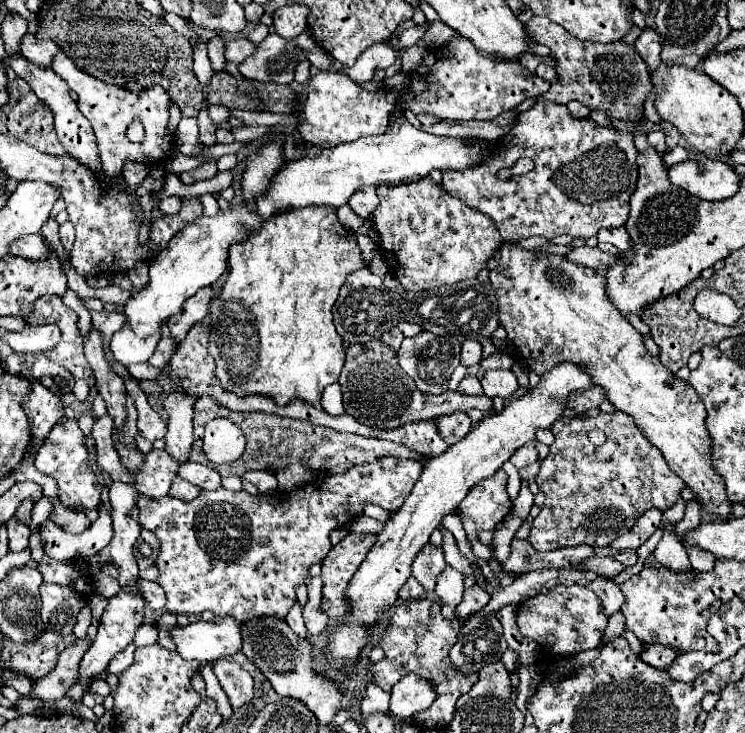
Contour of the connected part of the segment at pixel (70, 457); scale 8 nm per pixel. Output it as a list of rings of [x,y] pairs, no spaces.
[[[61,420],[63,424],[55,424],[53,432],[49,432],[45,444],[35,456],[35,466],[41,468],[41,472],[49,472],[59,482],[59,502],[65,508],[77,508],[77,510],[93,510],[99,506],[99,494],[103,486],[97,482],[95,474],[91,472],[87,464],[87,448],[85,448],[85,434],[77,426],[75,420]]]

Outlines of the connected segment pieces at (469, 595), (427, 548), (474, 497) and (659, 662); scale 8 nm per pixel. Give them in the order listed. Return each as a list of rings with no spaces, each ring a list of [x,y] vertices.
[[[477,584],[471,586],[471,588],[465,588],[463,602],[455,608],[457,616],[469,616],[473,612],[479,612],[489,602],[489,598],[491,596]]]
[[[425,544],[411,566],[413,576],[423,584],[425,592],[433,592],[437,576],[443,568],[445,568],[443,550],[441,550],[441,546],[433,546],[433,544]]]
[[[497,470],[489,480],[473,486],[469,496],[457,508],[457,514],[463,522],[463,528],[471,540],[473,552],[477,558],[489,562],[493,550],[477,540],[477,532],[495,530],[495,526],[511,512],[511,498],[507,494],[507,474]]]
[[[643,644],[643,650],[639,654],[639,658],[657,668],[657,670],[667,670],[675,660],[677,656],[681,654],[681,650],[677,648],[671,648],[671,646],[663,646],[663,644]]]

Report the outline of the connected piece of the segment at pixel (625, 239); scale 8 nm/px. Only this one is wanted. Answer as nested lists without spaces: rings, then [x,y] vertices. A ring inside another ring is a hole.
[[[625,227],[615,229],[601,229],[597,234],[598,242],[610,243],[620,252],[626,252],[631,249],[631,241]]]

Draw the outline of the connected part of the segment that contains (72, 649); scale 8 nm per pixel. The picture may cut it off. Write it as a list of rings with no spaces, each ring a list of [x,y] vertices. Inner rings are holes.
[[[87,636],[83,640],[75,640],[71,646],[67,646],[59,654],[57,666],[45,678],[41,678],[33,684],[35,698],[61,700],[65,696],[65,688],[69,688],[69,684],[73,684],[73,672],[77,672],[77,660],[81,660],[81,656],[89,648],[89,644],[91,644],[91,638]]]

